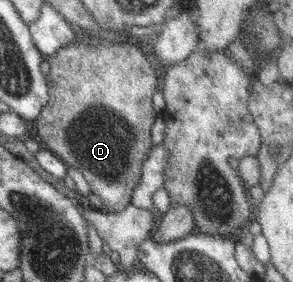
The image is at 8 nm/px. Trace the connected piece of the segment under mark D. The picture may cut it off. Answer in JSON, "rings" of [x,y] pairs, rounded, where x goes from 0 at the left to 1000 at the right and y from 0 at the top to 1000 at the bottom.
{"rings":[[[324,138],[314,167],[259,149],[201,170],[164,220],[167,351],[123,422],[123,468],[143,493],[147,521],[287,621],[307,674],[348,713],[358,745],[410,752],[447,723],[457,667],[478,645],[481,582],[509,557],[522,521],[515,454],[539,415],[522,379],[522,340],[539,323],[526,213],[485,188],[478,156],[454,163],[444,149],[403,142],[375,152]]]}

